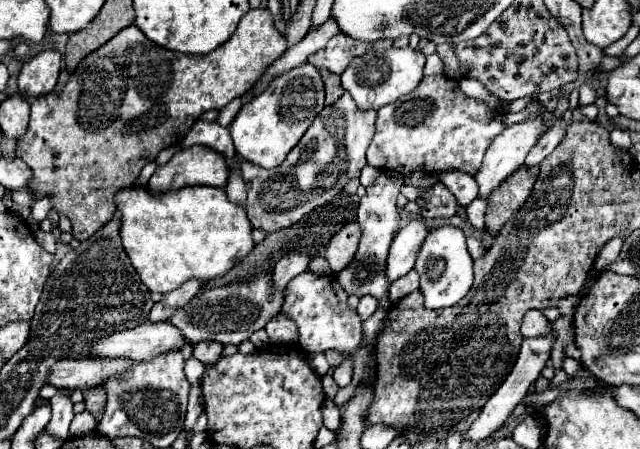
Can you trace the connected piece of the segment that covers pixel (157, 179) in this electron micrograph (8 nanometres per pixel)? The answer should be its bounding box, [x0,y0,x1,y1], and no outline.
[148,145,228,193]

